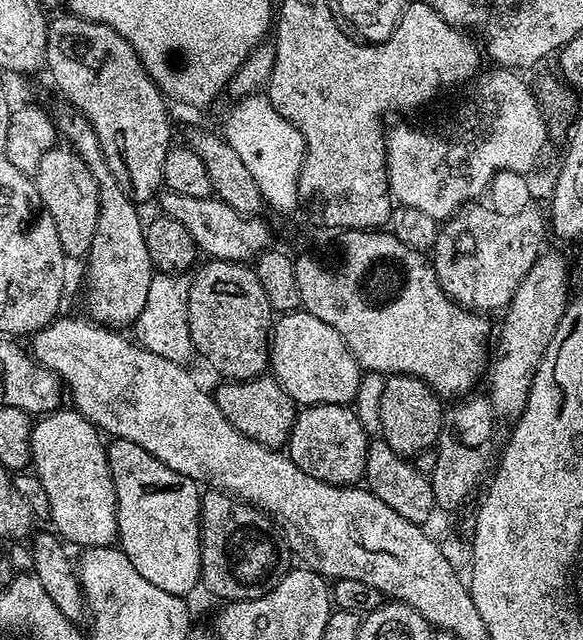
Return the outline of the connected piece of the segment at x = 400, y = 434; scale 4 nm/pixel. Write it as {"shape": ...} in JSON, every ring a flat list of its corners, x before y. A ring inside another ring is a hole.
{"shape":[[391,373,385,380,380,402,380,437,396,455,407,459,425,449,435,448,442,430,443,398,411,373]]}

